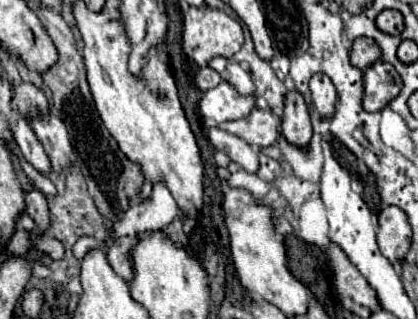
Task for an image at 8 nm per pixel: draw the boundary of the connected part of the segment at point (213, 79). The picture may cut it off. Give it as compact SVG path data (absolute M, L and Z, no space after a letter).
M205 67L205 69L199 69L199 73L195 75L195 81L193 81L193 83L195 83L195 87L203 93L203 91L219 85L219 83L221 83L221 77L217 75L217 71Z

